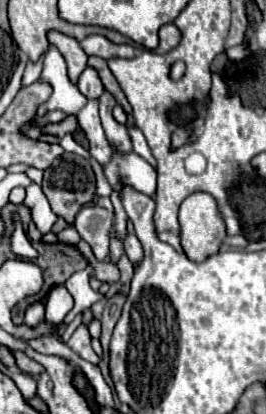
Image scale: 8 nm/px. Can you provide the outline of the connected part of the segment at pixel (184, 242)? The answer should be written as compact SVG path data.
M207 193L189 195L179 209L181 247L191 261L205 261L219 251L225 237L225 223L217 203Z

